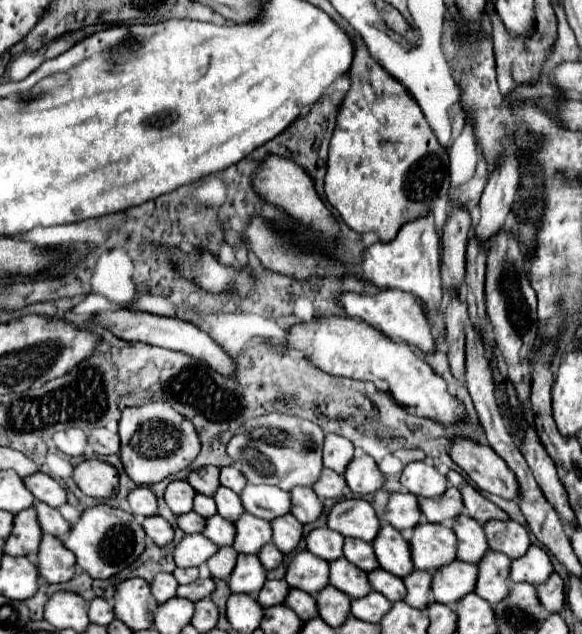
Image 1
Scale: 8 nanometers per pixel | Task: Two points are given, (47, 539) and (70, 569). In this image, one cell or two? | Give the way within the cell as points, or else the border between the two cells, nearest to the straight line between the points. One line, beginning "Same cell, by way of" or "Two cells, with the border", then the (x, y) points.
Same cell, by way of (51, 560)

